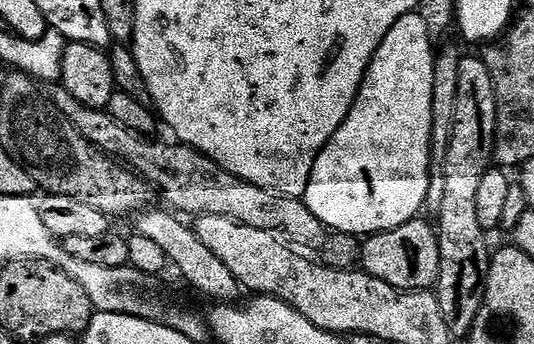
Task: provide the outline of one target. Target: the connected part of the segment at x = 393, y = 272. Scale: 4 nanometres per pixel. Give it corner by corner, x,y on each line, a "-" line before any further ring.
413,219
402,223
402,227
394,227
385,233
371,234
363,242
360,250
359,264
363,272
369,273
374,279
382,279
390,283
390,287
395,289
406,289
409,291
428,291
435,286
440,278
440,239
437,230
428,221

